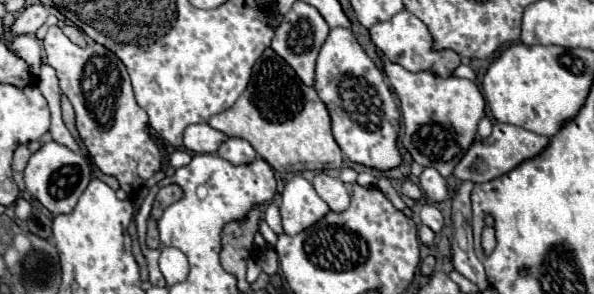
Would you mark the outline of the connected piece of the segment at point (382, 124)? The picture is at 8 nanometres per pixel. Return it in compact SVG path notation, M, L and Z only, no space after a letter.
M331 29L317 57L315 89L331 113L335 141L353 163L377 171L389 171L401 165L403 159L397 149L401 119L399 109L393 101L391 89L387 87L383 73L357 43L351 29Z

